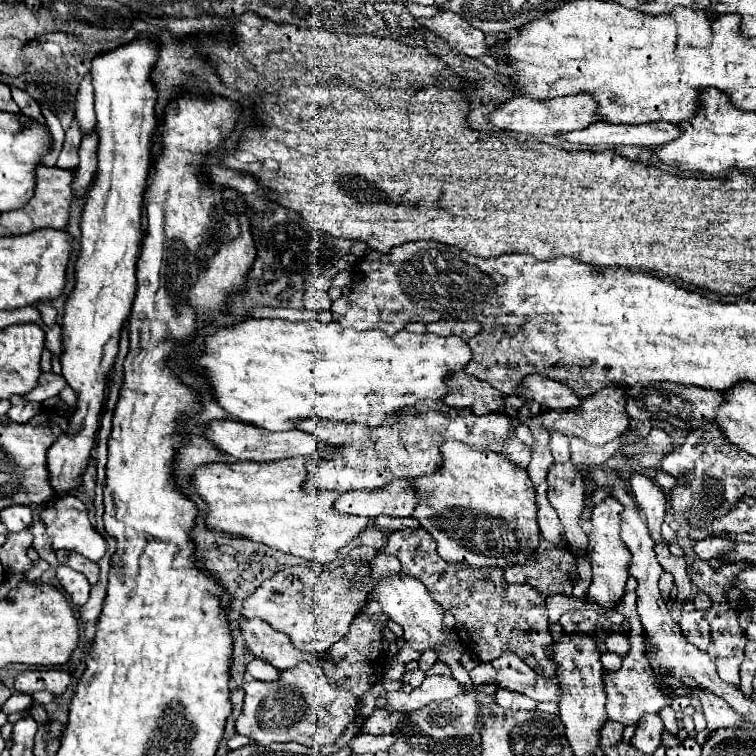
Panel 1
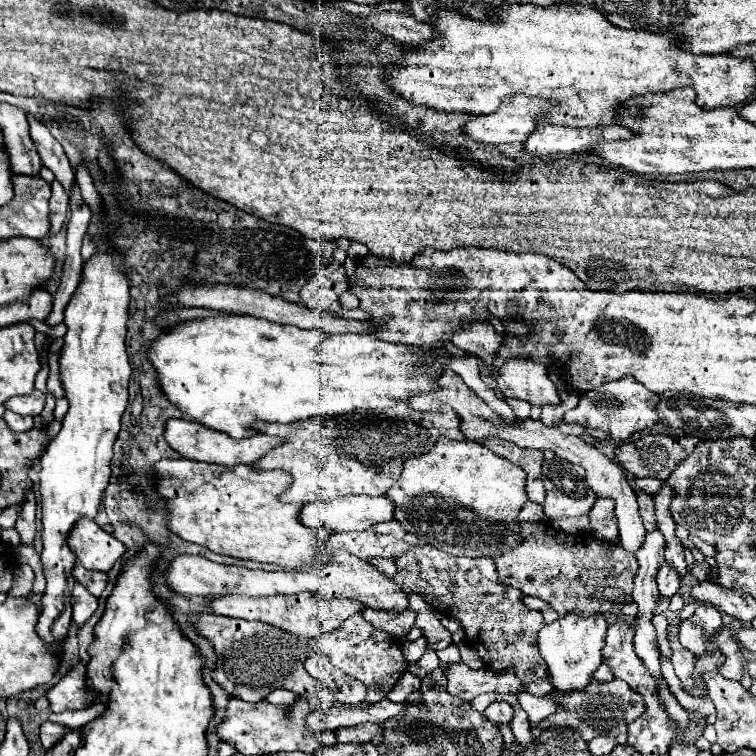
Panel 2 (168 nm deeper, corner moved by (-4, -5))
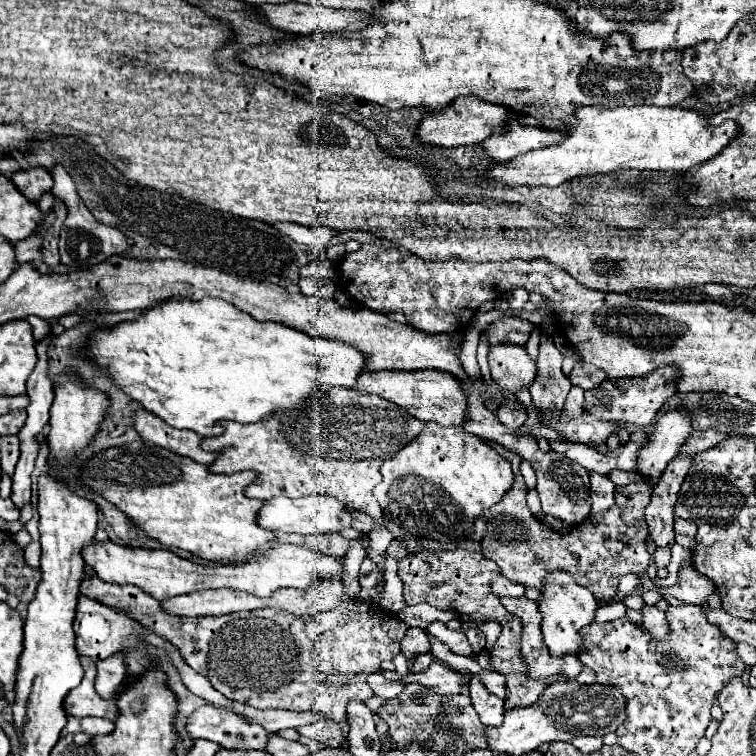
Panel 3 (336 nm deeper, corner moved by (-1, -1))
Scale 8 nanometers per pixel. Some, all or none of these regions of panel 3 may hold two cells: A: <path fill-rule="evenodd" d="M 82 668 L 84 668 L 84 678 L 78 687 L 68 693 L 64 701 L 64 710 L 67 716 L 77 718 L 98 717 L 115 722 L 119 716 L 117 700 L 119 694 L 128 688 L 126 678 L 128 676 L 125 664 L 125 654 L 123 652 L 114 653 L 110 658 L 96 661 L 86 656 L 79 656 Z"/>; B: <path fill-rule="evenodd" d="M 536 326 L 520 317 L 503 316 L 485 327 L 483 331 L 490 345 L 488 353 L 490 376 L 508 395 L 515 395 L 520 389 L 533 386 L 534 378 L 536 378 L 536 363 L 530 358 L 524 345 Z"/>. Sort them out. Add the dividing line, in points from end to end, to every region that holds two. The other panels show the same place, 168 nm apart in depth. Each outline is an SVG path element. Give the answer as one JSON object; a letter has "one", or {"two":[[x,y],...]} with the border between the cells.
{"A":{"two":[[97,661],[94,688],[102,697],[108,698],[113,695],[125,682]]},"B":{"two":[[490,346],[494,343],[516,343],[523,346]]}}

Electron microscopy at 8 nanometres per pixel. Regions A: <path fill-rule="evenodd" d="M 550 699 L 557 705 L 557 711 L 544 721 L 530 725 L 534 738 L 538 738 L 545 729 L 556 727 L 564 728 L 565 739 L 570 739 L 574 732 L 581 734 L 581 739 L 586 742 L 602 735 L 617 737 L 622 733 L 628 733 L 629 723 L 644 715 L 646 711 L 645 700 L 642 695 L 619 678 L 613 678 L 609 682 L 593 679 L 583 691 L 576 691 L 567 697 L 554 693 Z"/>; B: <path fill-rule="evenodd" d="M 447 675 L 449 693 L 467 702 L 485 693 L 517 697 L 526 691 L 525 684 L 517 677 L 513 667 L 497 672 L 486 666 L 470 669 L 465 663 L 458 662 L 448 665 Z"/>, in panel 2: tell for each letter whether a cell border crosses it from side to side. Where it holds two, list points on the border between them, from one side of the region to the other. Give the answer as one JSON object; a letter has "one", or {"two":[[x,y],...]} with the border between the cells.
{"A":"one","B":"one"}

